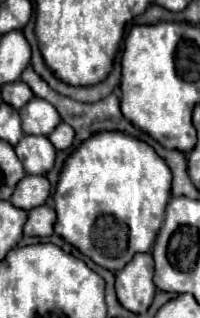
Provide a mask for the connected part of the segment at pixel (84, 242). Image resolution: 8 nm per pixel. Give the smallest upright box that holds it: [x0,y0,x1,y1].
[54,132,172,272]

